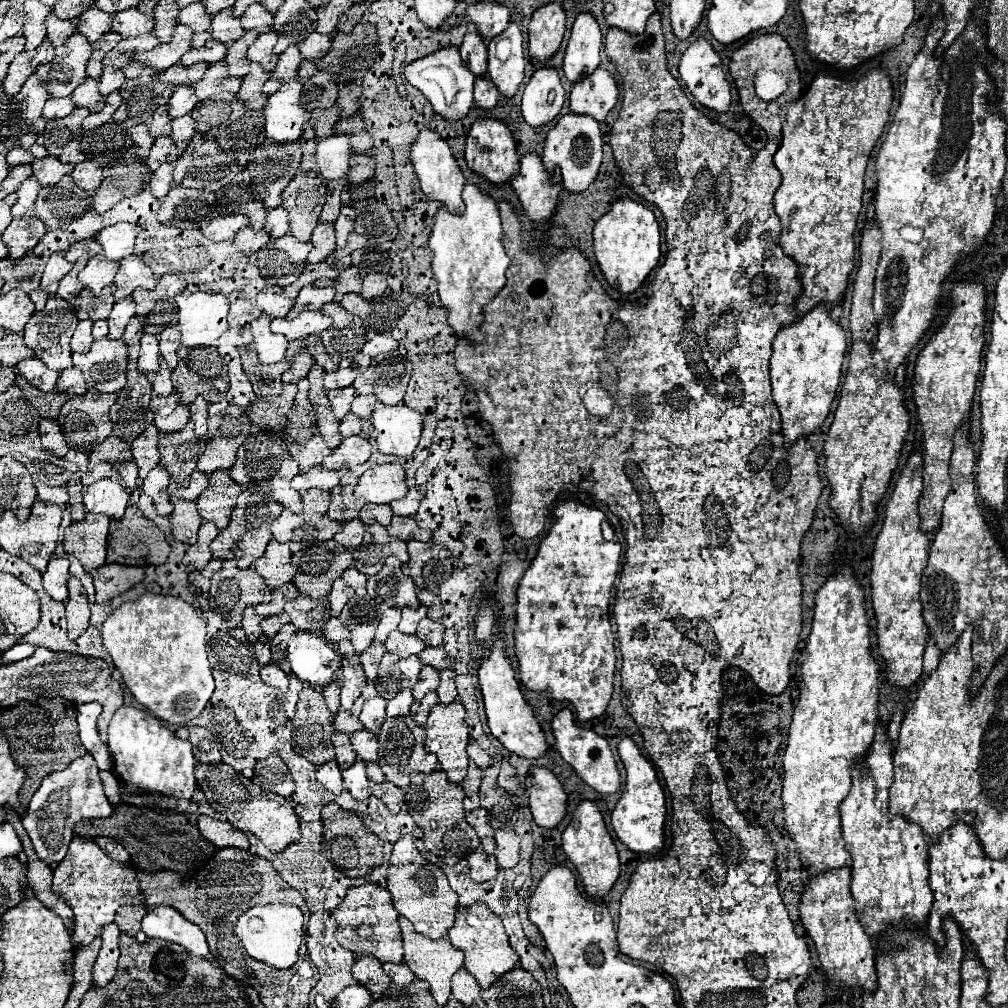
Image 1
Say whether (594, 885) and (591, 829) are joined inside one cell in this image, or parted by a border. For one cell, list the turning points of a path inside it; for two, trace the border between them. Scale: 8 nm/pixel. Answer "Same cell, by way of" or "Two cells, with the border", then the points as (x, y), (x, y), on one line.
Same cell, by way of (597, 841)

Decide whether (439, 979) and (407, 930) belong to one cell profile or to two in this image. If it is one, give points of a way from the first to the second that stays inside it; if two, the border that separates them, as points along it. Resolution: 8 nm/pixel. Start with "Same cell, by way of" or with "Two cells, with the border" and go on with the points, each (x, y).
Same cell, by way of (421, 956)

